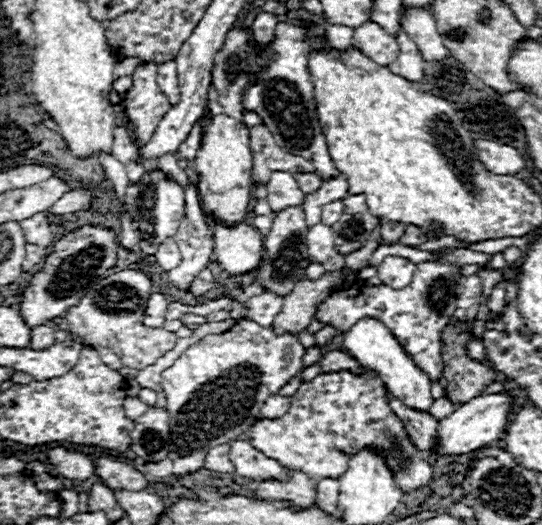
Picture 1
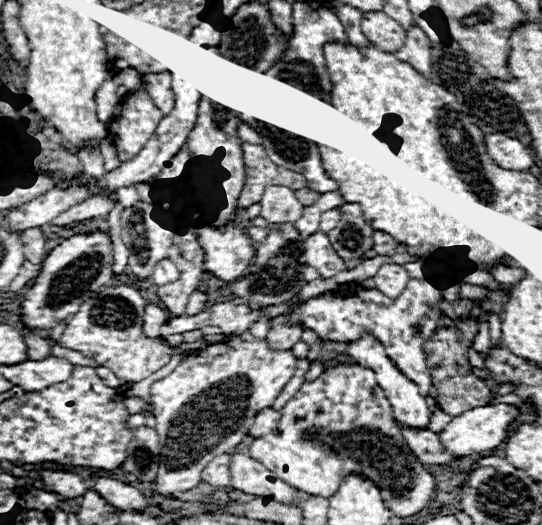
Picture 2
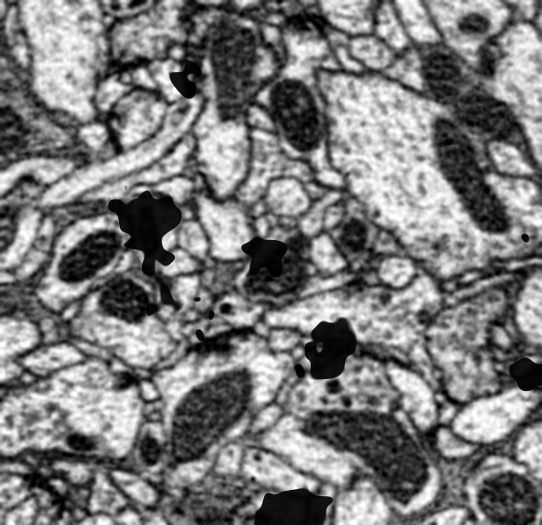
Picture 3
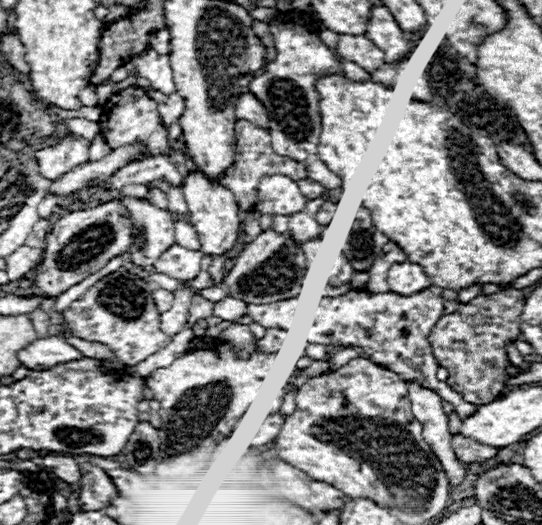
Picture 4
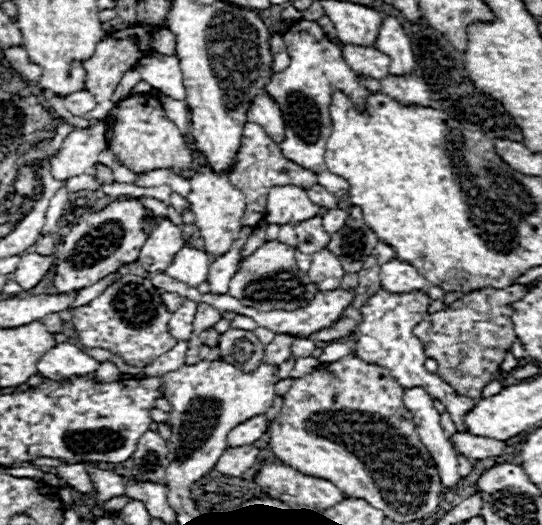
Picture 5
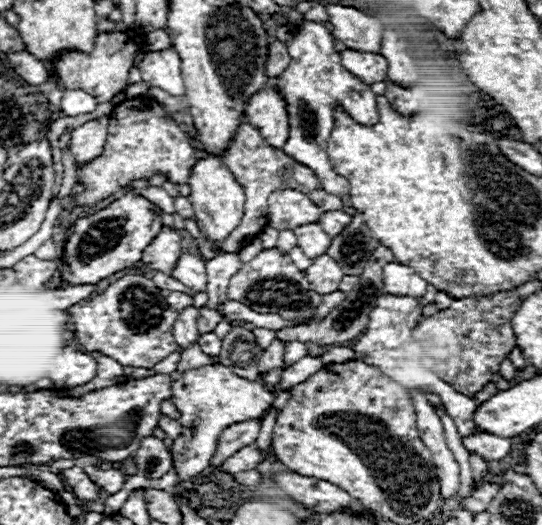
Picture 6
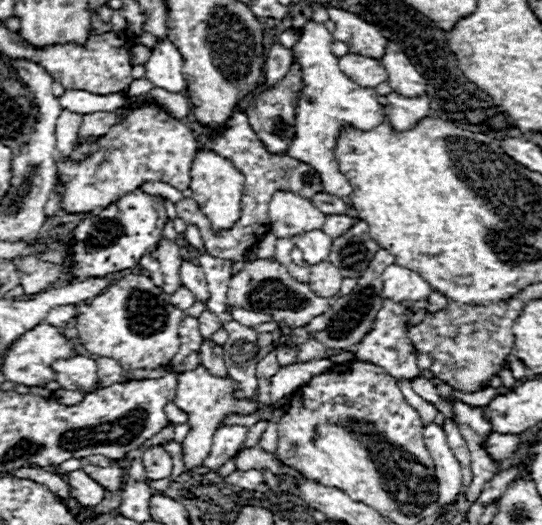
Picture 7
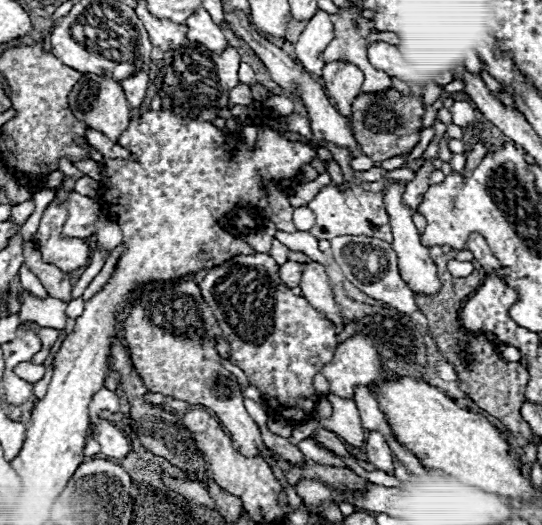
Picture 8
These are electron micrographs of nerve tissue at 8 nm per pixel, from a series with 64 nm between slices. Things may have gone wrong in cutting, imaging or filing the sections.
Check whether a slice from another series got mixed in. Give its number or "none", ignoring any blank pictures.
8

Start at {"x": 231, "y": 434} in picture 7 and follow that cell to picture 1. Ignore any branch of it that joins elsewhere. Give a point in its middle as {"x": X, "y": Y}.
{"x": 277, "y": 406}

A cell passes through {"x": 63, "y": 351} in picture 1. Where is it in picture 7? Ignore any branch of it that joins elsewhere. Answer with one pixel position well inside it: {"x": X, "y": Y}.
{"x": 80, "y": 373}

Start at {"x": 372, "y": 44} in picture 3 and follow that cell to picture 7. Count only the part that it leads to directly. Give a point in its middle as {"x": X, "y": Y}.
{"x": 369, "y": 73}

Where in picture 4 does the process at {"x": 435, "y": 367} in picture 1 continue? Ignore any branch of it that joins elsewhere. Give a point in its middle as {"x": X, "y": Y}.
{"x": 394, "y": 332}

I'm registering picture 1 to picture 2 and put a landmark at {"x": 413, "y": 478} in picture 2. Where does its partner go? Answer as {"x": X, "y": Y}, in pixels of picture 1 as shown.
{"x": 418, "y": 469}

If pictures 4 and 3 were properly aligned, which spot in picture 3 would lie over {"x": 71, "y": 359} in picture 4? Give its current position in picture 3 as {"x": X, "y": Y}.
{"x": 81, "y": 365}

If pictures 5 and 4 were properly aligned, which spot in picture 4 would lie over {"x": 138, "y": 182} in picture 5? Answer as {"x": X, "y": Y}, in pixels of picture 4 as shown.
{"x": 130, "y": 177}

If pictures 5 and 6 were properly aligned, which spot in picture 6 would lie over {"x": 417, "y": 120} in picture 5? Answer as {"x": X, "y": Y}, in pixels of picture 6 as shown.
{"x": 417, "y": 120}

